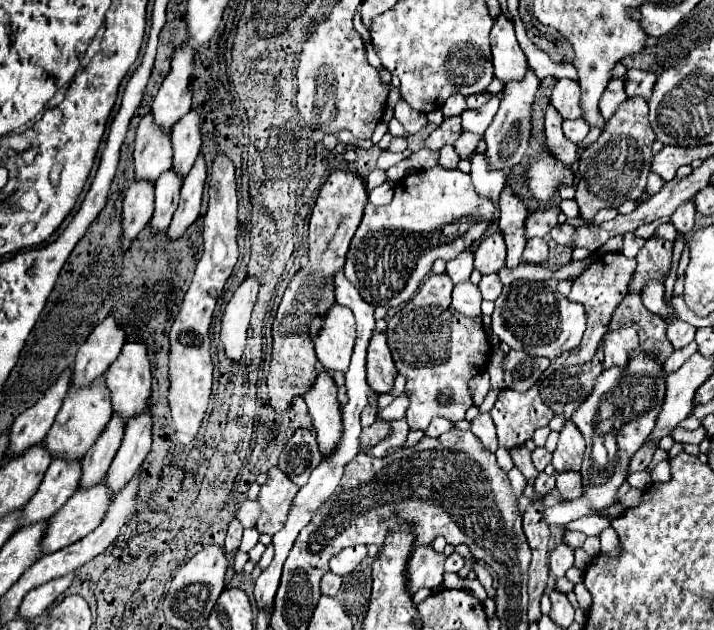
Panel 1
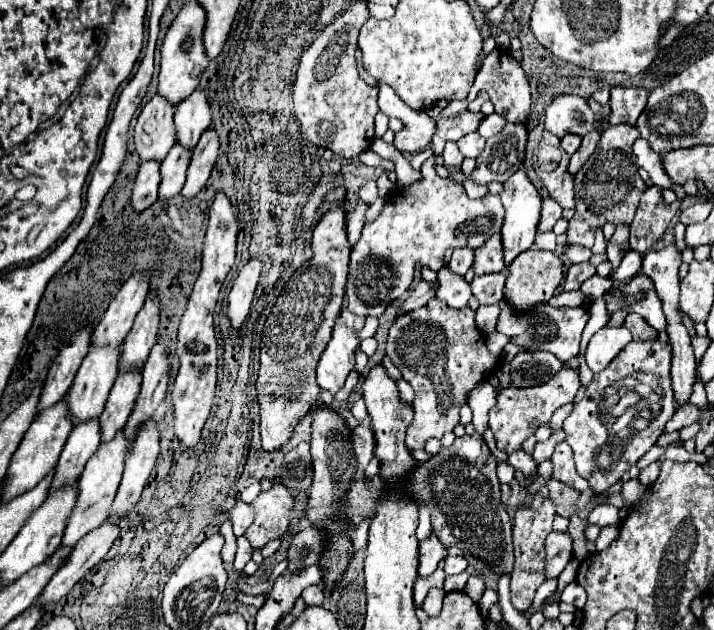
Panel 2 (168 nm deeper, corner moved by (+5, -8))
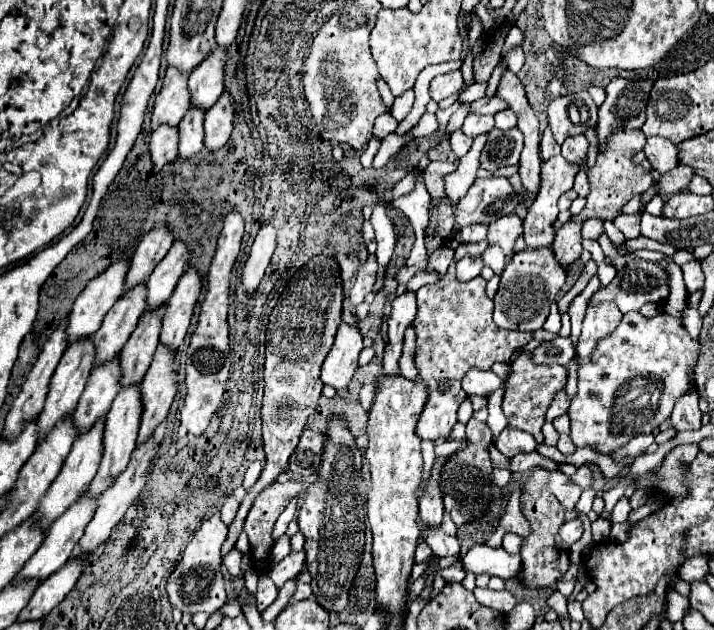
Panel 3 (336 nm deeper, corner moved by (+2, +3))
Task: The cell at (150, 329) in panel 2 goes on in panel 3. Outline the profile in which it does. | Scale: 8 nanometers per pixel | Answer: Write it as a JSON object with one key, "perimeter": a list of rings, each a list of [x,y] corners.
{"perimeter":[[[173,244],[165,260],[161,260],[155,266],[153,276],[149,276],[149,282],[147,282],[147,310],[149,312],[159,310],[173,294],[177,280],[185,272],[185,256],[189,256],[185,252],[185,244]]]}

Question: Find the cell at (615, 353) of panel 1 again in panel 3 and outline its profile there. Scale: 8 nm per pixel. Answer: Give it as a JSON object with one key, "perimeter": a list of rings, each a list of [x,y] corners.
{"perimeter":[[[613,302],[591,304],[583,320],[583,332],[577,344],[577,354],[581,358],[589,358],[597,348],[597,342],[601,338],[611,336],[613,330],[621,324],[621,320],[623,320],[623,314]]]}

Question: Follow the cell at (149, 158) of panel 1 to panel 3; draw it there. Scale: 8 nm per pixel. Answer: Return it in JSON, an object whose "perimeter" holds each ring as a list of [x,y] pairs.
{"perimeter":[[[167,68],[163,86],[155,98],[151,114],[151,130],[157,130],[161,124],[177,126],[187,110],[189,110],[187,76],[183,76],[175,68]]]}

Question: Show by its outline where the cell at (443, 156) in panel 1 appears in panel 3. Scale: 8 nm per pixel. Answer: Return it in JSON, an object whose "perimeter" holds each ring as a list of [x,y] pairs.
{"perimeter":[[[461,130],[453,132],[449,140],[451,140],[451,150],[455,152],[455,156],[457,156],[457,158],[463,158],[463,156],[467,154],[467,150],[471,148],[471,144],[473,144],[473,140],[471,140],[471,138],[467,138]]]}

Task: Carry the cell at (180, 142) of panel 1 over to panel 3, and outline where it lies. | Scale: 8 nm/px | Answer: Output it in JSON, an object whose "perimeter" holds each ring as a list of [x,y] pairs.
{"perimeter":[[[217,46],[215,52],[189,74],[189,94],[193,108],[207,112],[225,92],[223,66],[225,66],[225,48]]]}

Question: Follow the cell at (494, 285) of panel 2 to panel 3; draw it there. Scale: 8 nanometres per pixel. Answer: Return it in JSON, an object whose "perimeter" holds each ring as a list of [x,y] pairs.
{"perimeter":[[[489,246],[489,248],[483,252],[481,258],[483,258],[485,266],[489,266],[495,274],[501,274],[501,272],[505,270],[507,260],[505,260],[505,254],[501,252],[501,248],[497,248],[497,246]]]}

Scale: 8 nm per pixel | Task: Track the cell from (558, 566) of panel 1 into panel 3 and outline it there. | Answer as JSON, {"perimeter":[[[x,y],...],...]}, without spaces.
{"perimeter":[[[571,520],[571,522],[565,522],[561,528],[559,528],[559,536],[561,540],[567,544],[567,546],[573,546],[583,534],[583,526],[581,526],[581,520]]]}

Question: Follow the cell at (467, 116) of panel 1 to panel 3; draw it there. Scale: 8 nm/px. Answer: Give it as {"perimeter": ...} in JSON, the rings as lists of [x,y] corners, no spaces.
{"perimeter":[[[511,108],[501,110],[501,112],[495,114],[495,126],[497,126],[499,130],[509,130],[509,128],[513,128],[515,124],[517,124],[517,116],[515,116],[515,112],[513,112]]]}

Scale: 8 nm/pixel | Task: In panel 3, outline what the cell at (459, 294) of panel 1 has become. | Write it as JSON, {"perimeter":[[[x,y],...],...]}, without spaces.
{"perimeter":[[[461,258],[457,262],[455,274],[457,274],[459,282],[467,282],[467,280],[477,278],[481,274],[481,270],[483,270],[483,260],[481,258]]]}

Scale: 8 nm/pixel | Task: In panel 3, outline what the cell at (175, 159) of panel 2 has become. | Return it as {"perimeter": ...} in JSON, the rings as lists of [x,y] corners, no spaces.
{"perimeter":[[[191,108],[181,120],[179,128],[179,158],[191,158],[203,148],[203,112]]]}

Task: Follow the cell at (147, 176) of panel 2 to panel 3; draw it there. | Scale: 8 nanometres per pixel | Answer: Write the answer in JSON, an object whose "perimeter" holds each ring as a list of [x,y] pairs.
{"perimeter":[[[157,128],[151,134],[149,142],[149,154],[153,162],[153,170],[159,172],[163,166],[171,164],[177,158],[177,128]]]}

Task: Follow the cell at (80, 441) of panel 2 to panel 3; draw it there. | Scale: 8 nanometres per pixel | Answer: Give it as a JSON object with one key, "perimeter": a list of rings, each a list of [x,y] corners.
{"perimeter":[[[109,364],[109,368],[93,368],[85,392],[73,412],[77,436],[87,434],[99,418],[105,418],[105,412],[109,412],[113,398],[121,390],[119,376],[121,370],[117,368],[117,364]]]}

